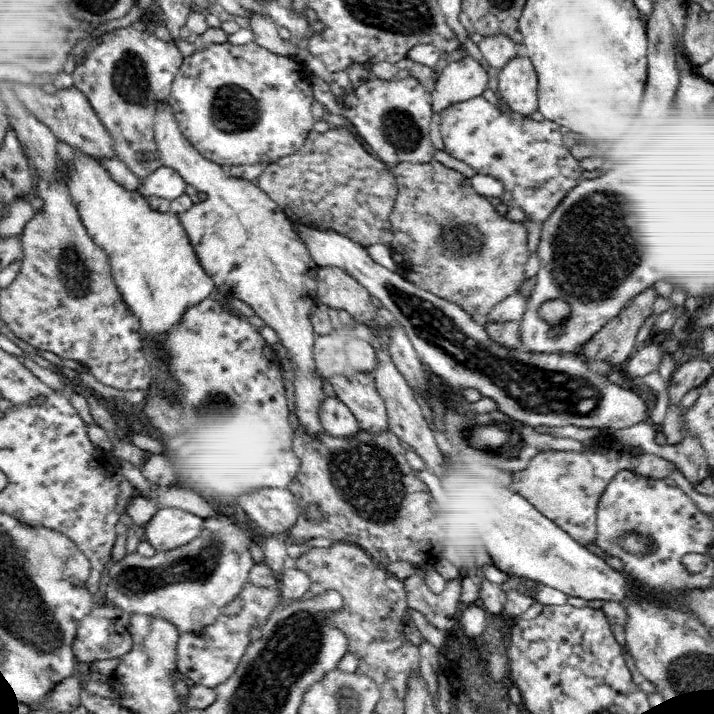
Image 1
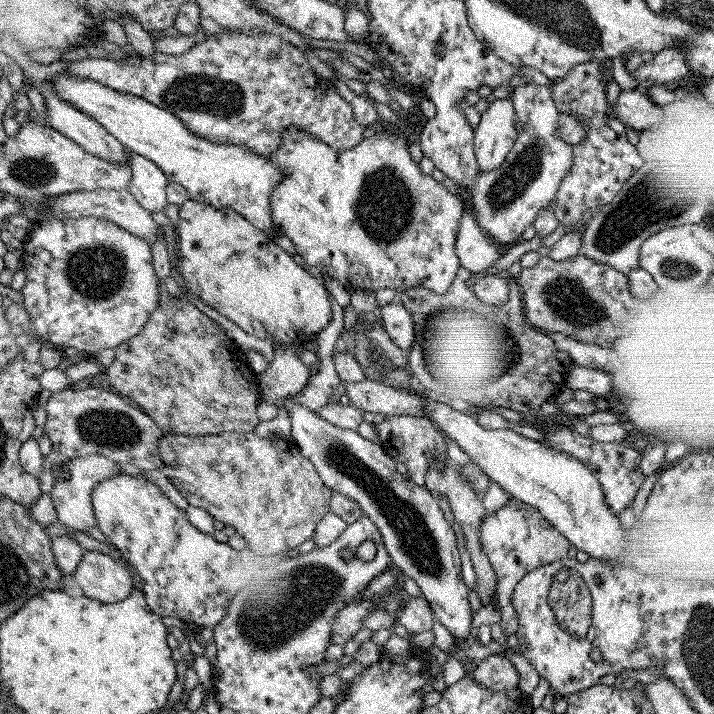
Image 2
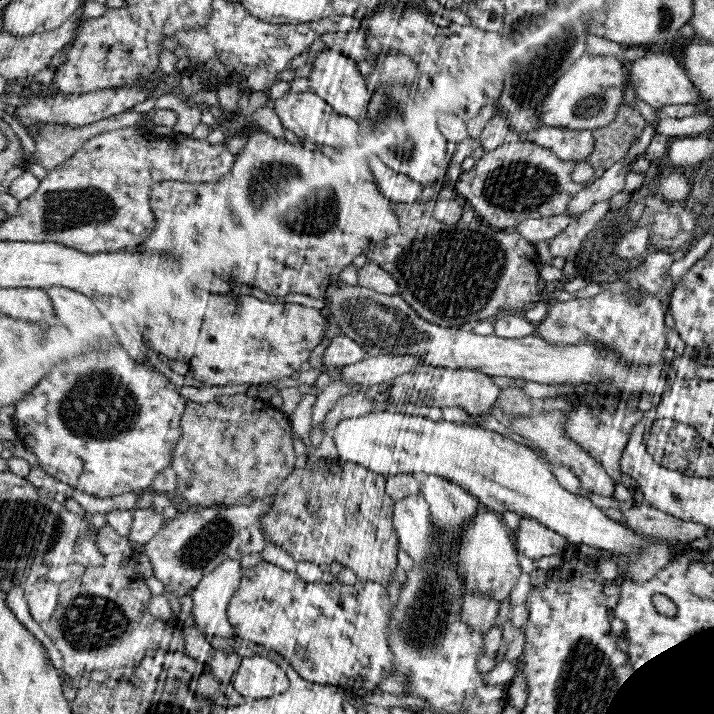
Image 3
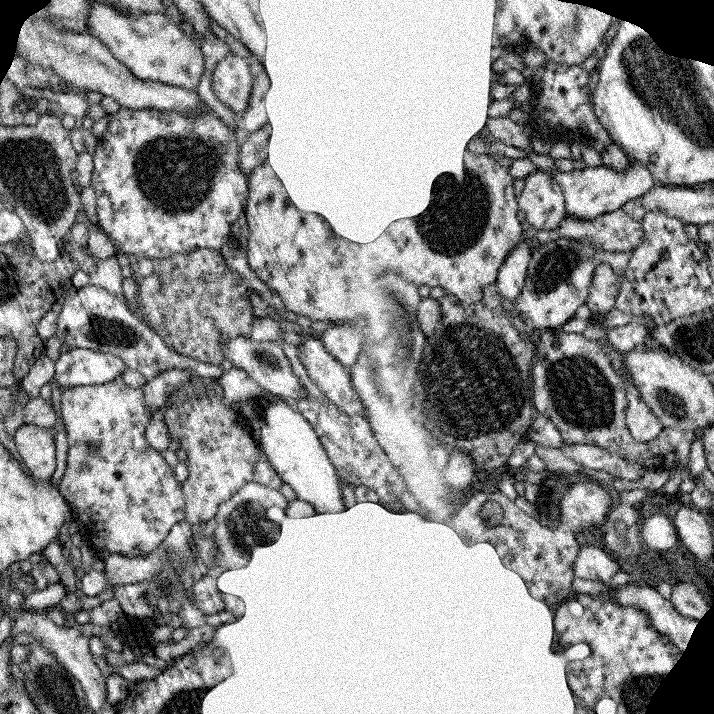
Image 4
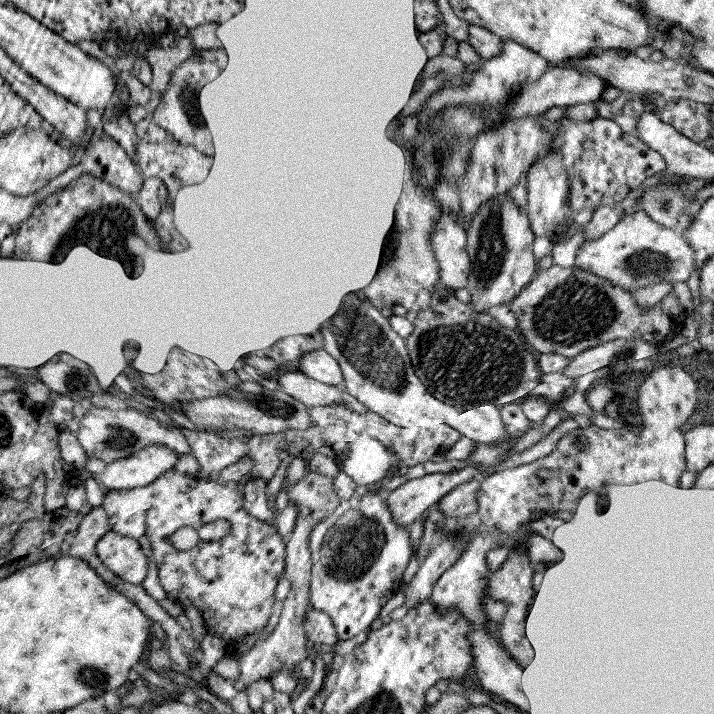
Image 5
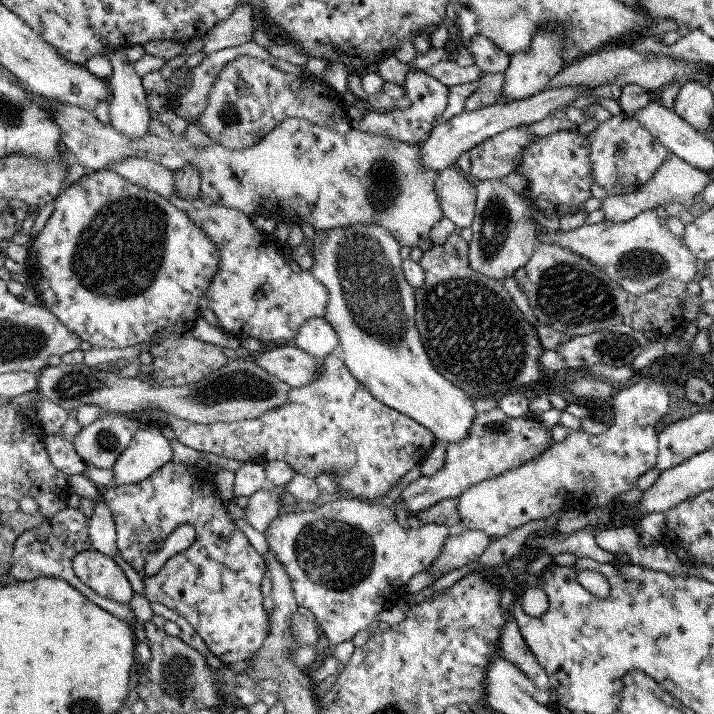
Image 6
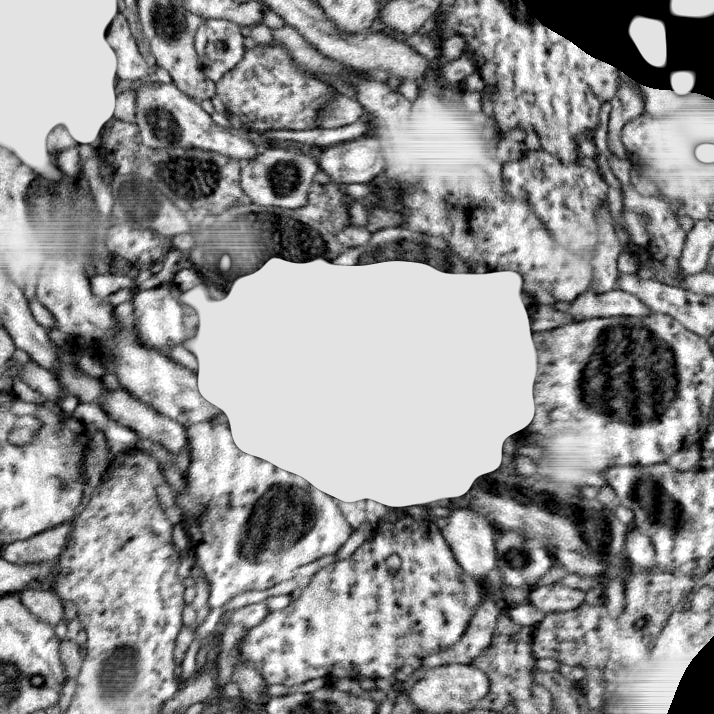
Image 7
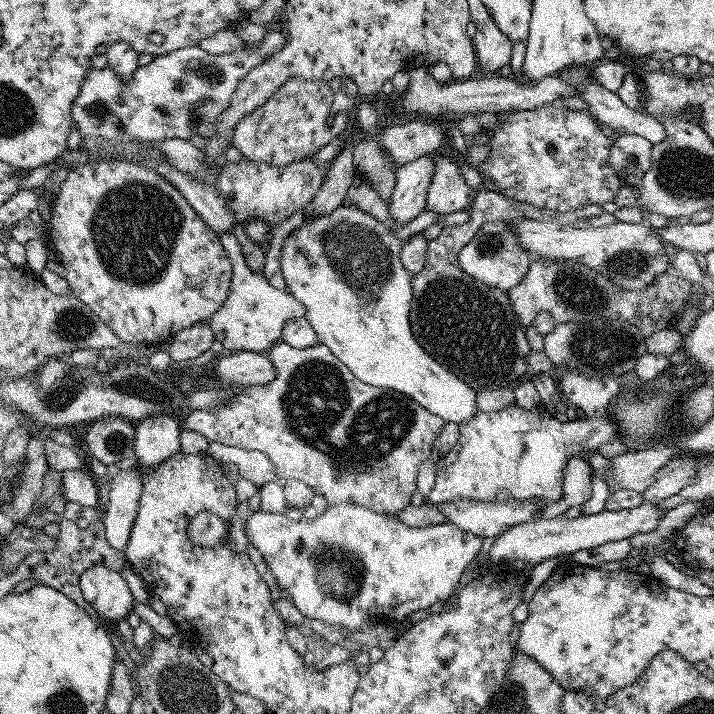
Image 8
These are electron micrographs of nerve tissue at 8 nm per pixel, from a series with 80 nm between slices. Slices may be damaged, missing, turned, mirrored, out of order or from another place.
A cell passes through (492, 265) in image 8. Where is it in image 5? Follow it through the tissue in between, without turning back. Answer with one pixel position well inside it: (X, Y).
(502, 271)

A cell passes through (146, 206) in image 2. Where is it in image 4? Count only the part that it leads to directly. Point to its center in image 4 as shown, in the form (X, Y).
(258, 113)

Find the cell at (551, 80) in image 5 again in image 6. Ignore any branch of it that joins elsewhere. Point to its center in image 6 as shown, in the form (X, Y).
(449, 140)

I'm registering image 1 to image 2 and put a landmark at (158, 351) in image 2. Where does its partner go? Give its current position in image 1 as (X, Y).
(316, 167)

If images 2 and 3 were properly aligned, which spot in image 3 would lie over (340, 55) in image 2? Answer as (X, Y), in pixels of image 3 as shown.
(164, 110)

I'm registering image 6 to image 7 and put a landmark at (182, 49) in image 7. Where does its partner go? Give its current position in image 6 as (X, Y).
(657, 183)

